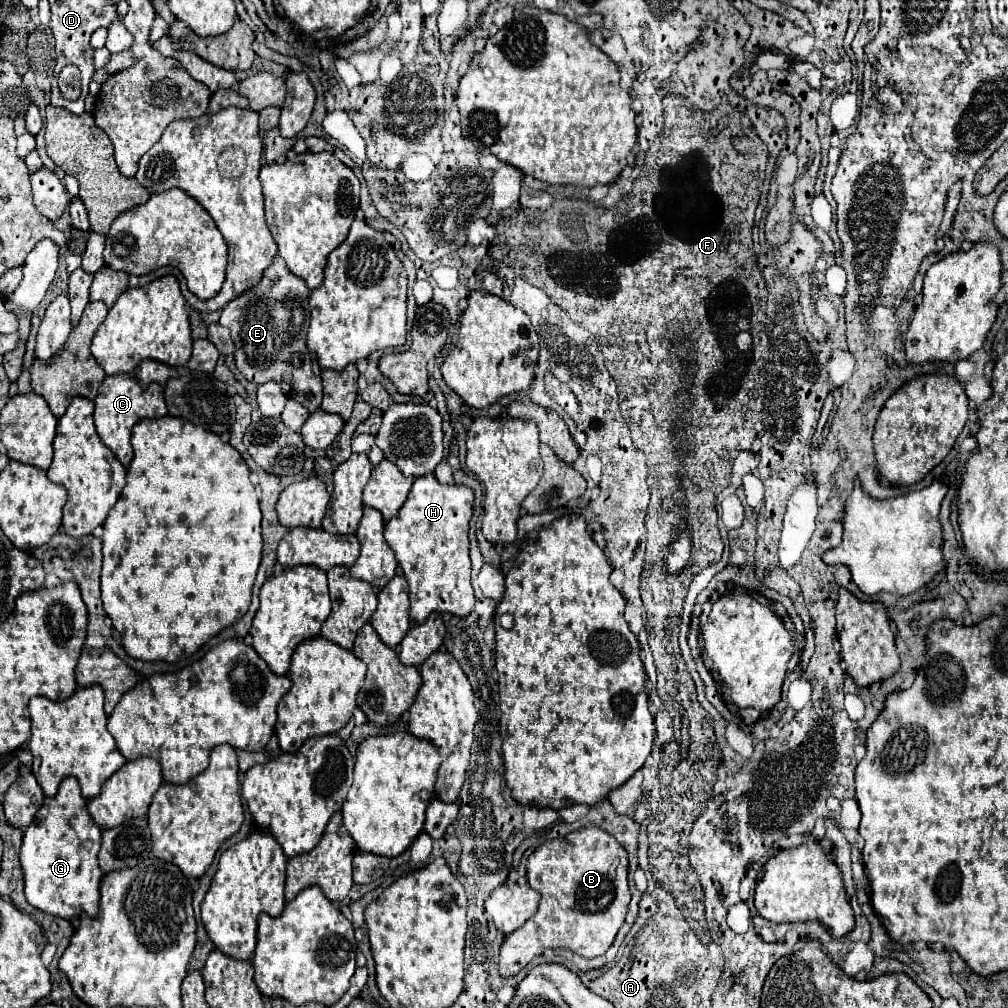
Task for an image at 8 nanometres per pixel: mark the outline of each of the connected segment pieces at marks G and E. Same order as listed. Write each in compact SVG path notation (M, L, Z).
M65 778L57 796L45 798L43 808L35 814L35 822L23 834L21 868L27 902L45 914L67 920L79 914L97 916L99 884L103 878L97 864L99 848L101 830L87 812L87 800L81 796L79 782L77 778Z
M281 256L273 260L273 264L265 270L259 286L255 290L249 290L247 294L235 298L229 302L223 312L221 312L221 326L227 326L231 330L233 342L235 342L235 366L237 370L253 384L263 384L263 382L277 382L281 390L303 404L309 412L315 412L321 406L321 368L317 364L317 356L309 354L305 346L305 336L307 336L307 326L309 326L309 294L311 290L307 284L291 274L287 270L287 264L283 262Z

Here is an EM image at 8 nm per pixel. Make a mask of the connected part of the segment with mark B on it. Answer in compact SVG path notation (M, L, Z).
M585 826L563 838L555 838L541 844L527 858L527 880L529 886L541 896L539 908L531 920L527 920L521 928L505 936L499 958L501 976L517 974L523 966L527 966L547 948L567 948L583 958L595 958L609 950L619 928L625 922L627 906L631 900L627 886L627 852L623 846L619 846L615 838L611 838L611 834L603 832L599 826Z

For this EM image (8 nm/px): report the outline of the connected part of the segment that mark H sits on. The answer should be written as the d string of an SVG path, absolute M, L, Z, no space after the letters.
M433 474L417 478L403 508L385 524L385 540L409 582L411 620L423 624L431 614L467 616L475 606L469 560L469 520L473 490L457 484L439 484Z

